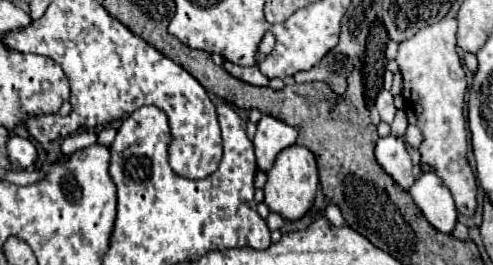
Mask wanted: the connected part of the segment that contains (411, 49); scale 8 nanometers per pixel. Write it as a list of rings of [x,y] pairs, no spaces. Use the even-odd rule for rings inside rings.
[[[442,18],[440,22],[418,30],[412,38],[404,40],[398,48],[396,62],[404,78],[404,102],[410,122],[416,122],[424,134],[420,146],[422,162],[436,168],[436,174],[444,180],[454,196],[456,208],[464,216],[472,216],[476,210],[476,178],[468,166],[468,136],[464,120],[464,96],[466,74],[460,64],[456,46],[456,20]]]

